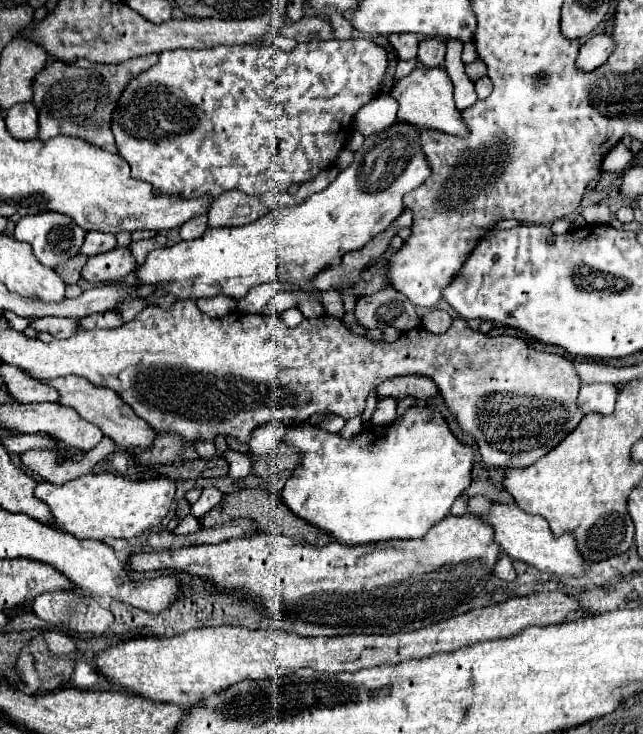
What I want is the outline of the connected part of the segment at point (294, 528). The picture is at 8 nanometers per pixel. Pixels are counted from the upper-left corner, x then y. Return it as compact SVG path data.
M258 488L256 490L240 490L240 492L234 492L234 494L224 496L222 502L216 508L212 508L208 514L204 514L200 518L200 526L202 528L216 528L216 526L222 526L222 524L232 522L232 520L238 520L238 518L248 518L262 532L290 536L292 540L298 540L298 542L304 542L304 544L310 544L310 546L324 546L324 544L332 542L332 538L326 532L320 532L318 528L314 528L308 522L304 522L298 516L294 516L284 506L284 502L280 498L276 498L268 490L258 490Z

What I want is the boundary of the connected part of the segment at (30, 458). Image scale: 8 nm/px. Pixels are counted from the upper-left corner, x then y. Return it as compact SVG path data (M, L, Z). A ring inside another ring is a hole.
M104 438L102 444L86 452L84 460L74 462L72 458L62 458L62 448L56 444L54 448L42 448L42 450L26 450L20 454L20 460L26 468L30 468L34 474L42 476L50 484L64 484L68 480L74 480L78 476L90 474L92 468L106 458L110 452L114 452L114 442L110 438Z

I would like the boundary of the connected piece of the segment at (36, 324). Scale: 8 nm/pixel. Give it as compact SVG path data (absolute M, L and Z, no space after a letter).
M38 318L38 320L30 320L30 326L36 332L50 332L54 338L68 338L76 332L78 320L76 318Z

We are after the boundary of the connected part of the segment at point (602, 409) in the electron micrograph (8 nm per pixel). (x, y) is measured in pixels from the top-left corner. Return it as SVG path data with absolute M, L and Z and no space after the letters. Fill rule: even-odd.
M582 384L580 396L578 396L578 408L584 414L596 412L602 416L608 416L614 412L618 390L614 384Z

